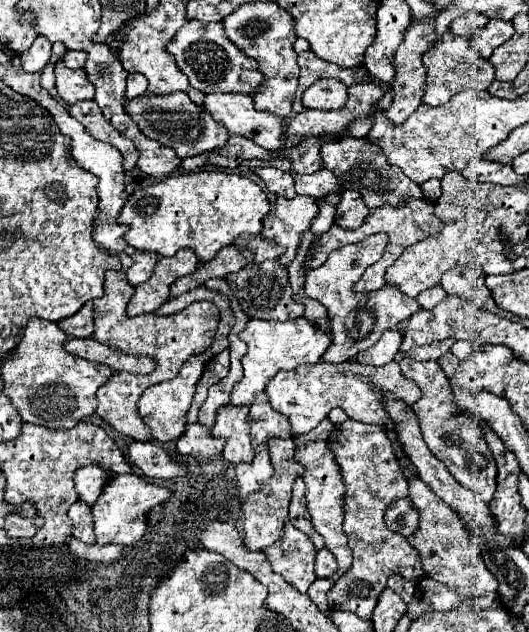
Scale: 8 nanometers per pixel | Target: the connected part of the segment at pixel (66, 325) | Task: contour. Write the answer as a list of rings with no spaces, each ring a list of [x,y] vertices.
[[[85,303],[75,315],[57,323],[69,337],[91,337],[93,333],[93,303]]]

